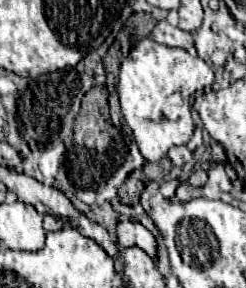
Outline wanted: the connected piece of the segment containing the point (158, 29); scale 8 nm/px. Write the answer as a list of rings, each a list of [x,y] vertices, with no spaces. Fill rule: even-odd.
[[[165,19],[159,21],[151,33],[153,41],[167,45],[167,47],[181,47],[185,51],[189,51],[191,55],[195,55],[195,47],[193,47],[193,37],[187,31],[181,31],[179,27],[169,25]]]

